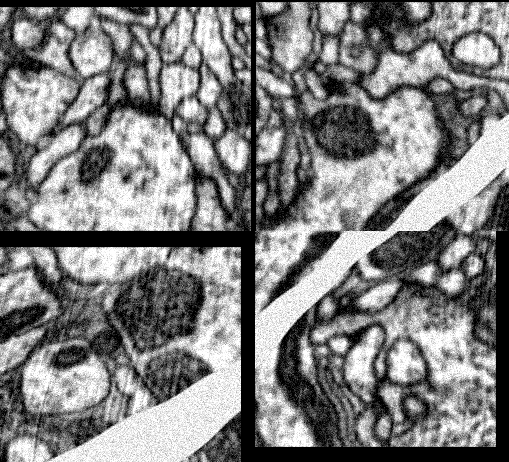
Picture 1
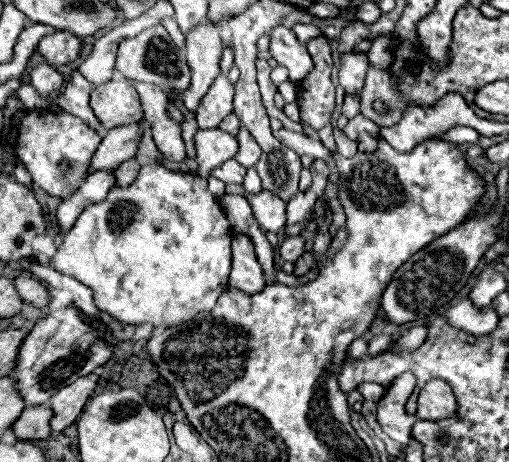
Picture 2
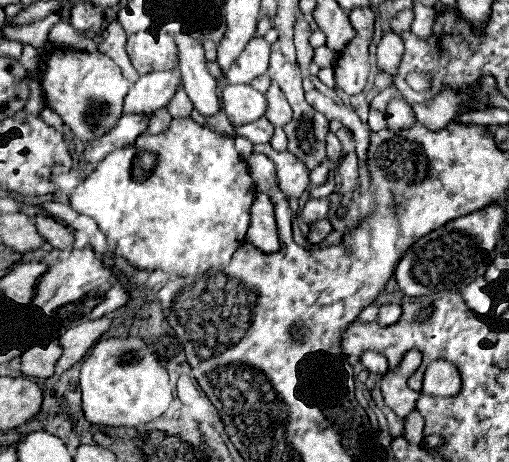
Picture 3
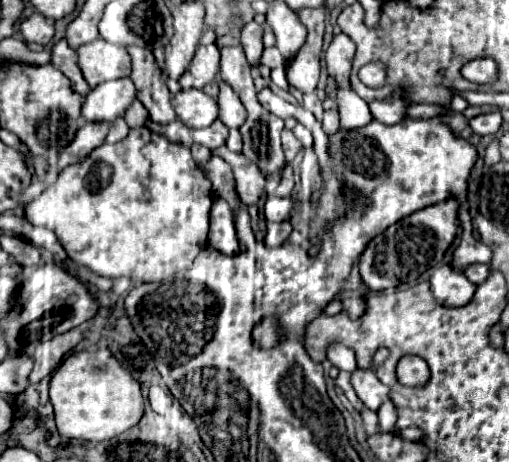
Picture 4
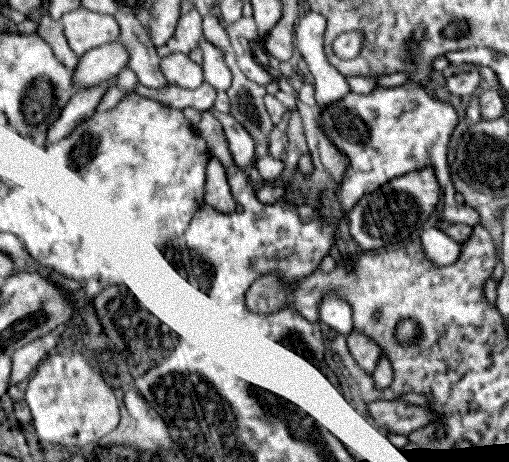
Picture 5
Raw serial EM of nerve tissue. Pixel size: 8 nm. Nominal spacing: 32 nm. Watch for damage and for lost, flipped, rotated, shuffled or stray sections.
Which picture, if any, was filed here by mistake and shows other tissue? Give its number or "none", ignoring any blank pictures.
none

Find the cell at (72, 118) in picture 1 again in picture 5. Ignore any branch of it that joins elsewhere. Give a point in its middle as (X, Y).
(99, 67)

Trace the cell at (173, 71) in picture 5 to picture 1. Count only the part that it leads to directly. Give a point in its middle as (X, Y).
(176, 82)

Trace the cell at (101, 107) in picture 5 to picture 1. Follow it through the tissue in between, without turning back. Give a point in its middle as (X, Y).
(96, 122)

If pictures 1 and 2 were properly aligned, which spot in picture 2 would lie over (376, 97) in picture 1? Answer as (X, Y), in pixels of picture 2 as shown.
(401, 148)

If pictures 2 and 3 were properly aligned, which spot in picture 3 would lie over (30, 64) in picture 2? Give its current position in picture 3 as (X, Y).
(69, 3)

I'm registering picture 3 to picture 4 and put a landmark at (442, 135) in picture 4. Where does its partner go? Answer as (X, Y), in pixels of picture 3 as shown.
(487, 145)

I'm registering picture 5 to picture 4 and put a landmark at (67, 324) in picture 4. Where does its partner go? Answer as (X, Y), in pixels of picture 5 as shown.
(39, 328)

